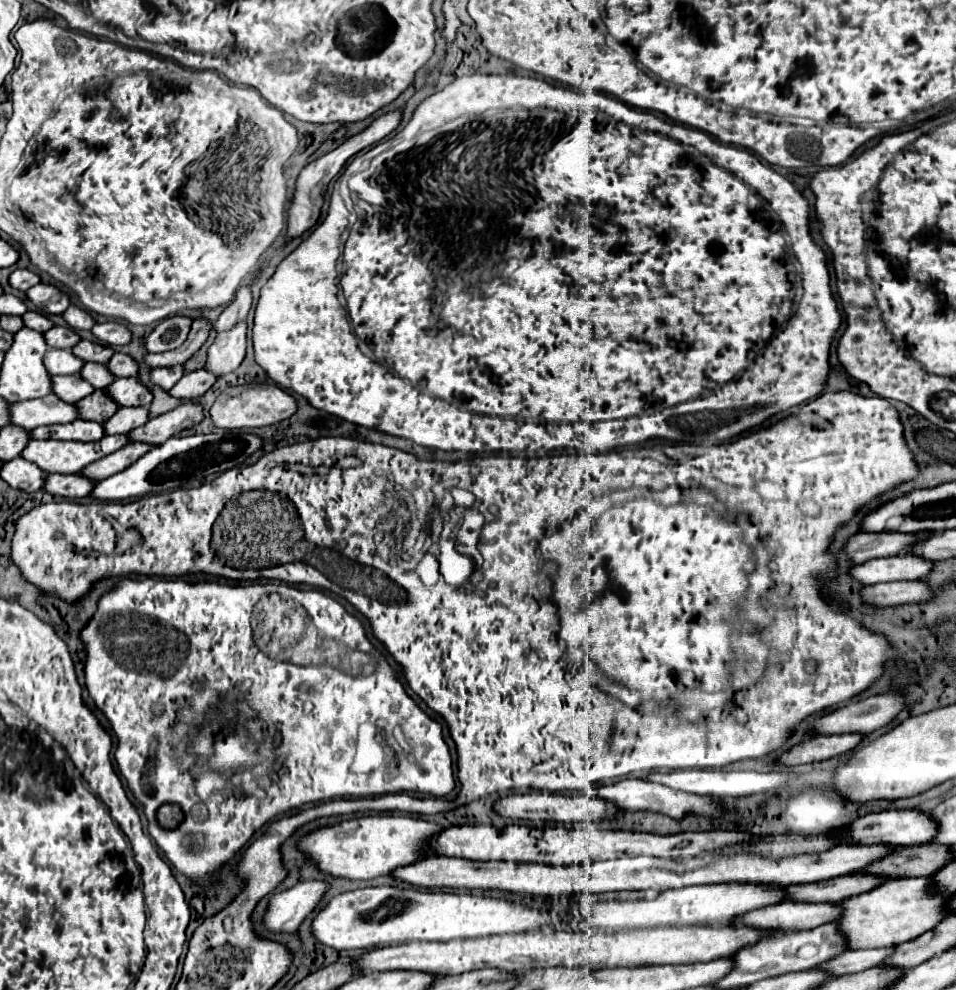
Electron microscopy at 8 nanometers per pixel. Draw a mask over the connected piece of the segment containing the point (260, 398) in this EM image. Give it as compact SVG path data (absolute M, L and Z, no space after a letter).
M247 383L239 387L227 387L211 407L211 419L221 429L243 429L243 427L265 427L289 419L297 411L297 401L285 389L277 385Z

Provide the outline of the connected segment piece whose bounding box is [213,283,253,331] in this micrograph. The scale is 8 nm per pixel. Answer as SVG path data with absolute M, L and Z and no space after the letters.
M245 283L245 285L237 291L235 299L233 299L233 301L227 305L227 309L221 313L221 317L213 323L215 331L227 331L227 329L231 329L237 321L245 319L247 313L249 313L249 309L251 309L251 301L253 301L251 283Z

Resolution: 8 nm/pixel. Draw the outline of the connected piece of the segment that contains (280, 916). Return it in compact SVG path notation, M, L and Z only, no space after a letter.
M301 881L295 887L281 891L271 897L265 925L271 931L297 931L311 911L319 905L323 895L329 891L327 881Z

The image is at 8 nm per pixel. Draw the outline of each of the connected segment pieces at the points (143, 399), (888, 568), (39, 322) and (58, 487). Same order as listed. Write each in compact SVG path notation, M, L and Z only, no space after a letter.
M127 377L127 379L115 379L105 389L121 407L149 407L151 405L151 391L139 381L139 377Z
M901 553L893 557L871 559L863 565L857 565L851 573L863 585L875 585L901 579L923 579L933 571L933 567L935 563L929 559L917 559L913 553Z
M27 311L23 315L23 321L25 321L25 327L35 329L35 331L41 331L41 333L45 333L45 331L49 331L53 327L53 321L47 315L37 313L37 311Z
M47 475L45 481L45 491L51 495L61 495L67 499L81 499L91 495L95 489L95 481L85 479L85 475Z

